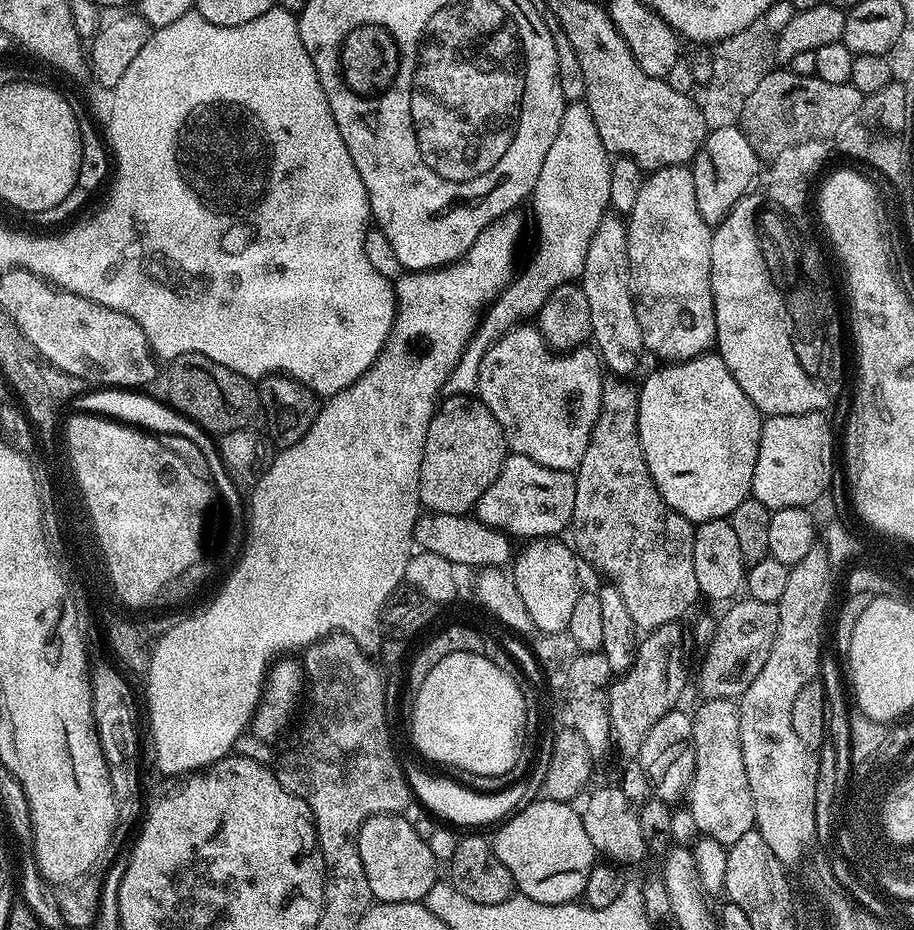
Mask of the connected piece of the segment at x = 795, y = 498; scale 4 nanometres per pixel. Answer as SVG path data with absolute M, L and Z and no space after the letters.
M824 412L770 416L761 423L751 495L770 509L803 508L832 484L832 428Z

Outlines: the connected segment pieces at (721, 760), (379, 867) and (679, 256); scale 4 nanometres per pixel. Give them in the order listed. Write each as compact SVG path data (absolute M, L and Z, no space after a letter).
M735 699L730 700L709 700L703 701L697 712L691 713L692 717L692 745L694 746L694 754L696 755L696 769L692 775L690 791L687 793L686 801L688 800L688 808L692 811L692 820L701 828L701 833L707 837L723 844L725 846L738 842L738 838L742 838L742 834L753 831L756 827L756 819L754 818L754 798L750 798L750 782L746 782L746 762L742 762L742 734L740 733L740 710Z
M404 814L372 816L364 823L358 836L358 854L366 870L366 882L370 882L373 901L381 904L415 904L423 901L430 894L430 886L434 886L438 879L435 854L431 852L428 841L418 836L413 821L406 817Z
M670 166L659 168L645 179L642 190L638 190L638 202L634 202L634 210L626 220L628 236L629 256L629 288L632 291L634 313L641 327L642 344L649 352L661 356L661 361L675 362L677 360L689 360L695 356L705 355L716 342L716 311L714 310L714 298L712 297L712 233L713 225L702 222L702 214L698 214L698 198L694 198L694 178L691 167Z

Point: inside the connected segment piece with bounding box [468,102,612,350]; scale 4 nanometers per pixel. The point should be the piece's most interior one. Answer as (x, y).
(571, 198)

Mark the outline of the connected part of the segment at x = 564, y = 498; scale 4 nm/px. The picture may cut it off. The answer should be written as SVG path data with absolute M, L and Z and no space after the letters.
M509 454L504 458L498 478L494 478L494 482L486 486L486 494L478 498L474 516L512 538L556 538L563 528L565 531L571 525L575 489L576 478L572 472L553 470L525 456Z

